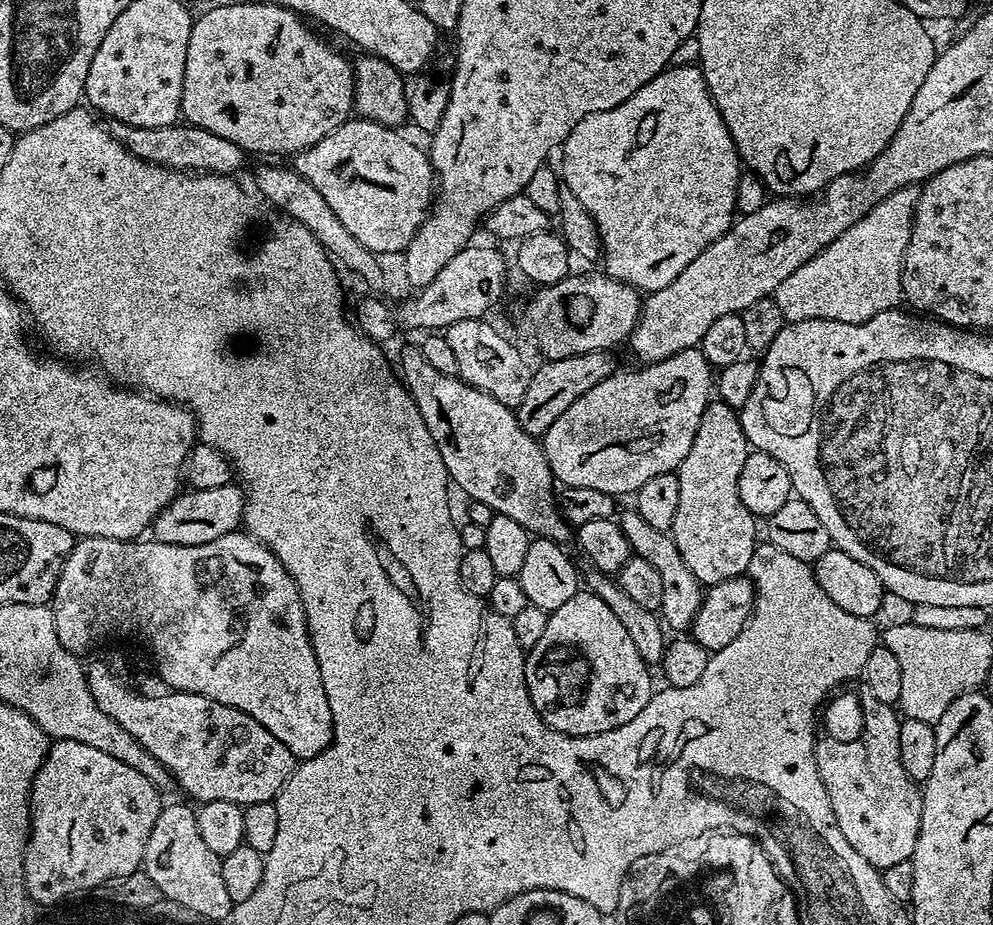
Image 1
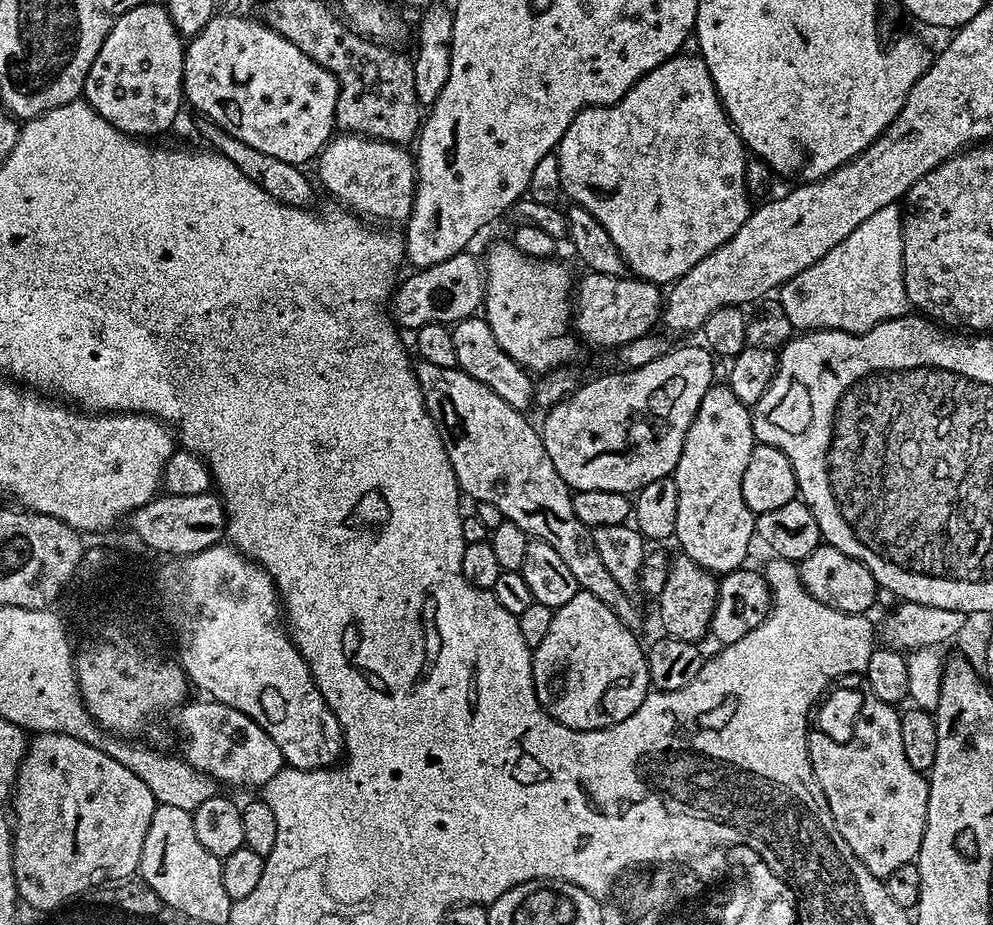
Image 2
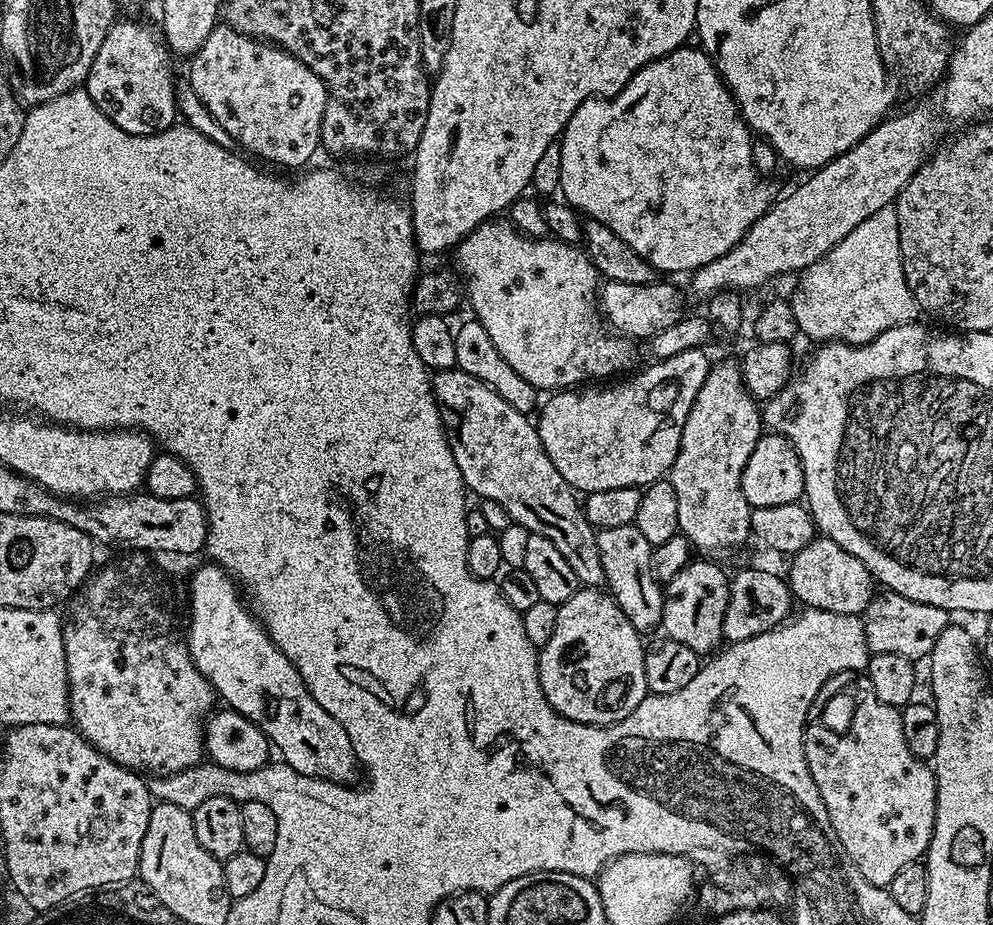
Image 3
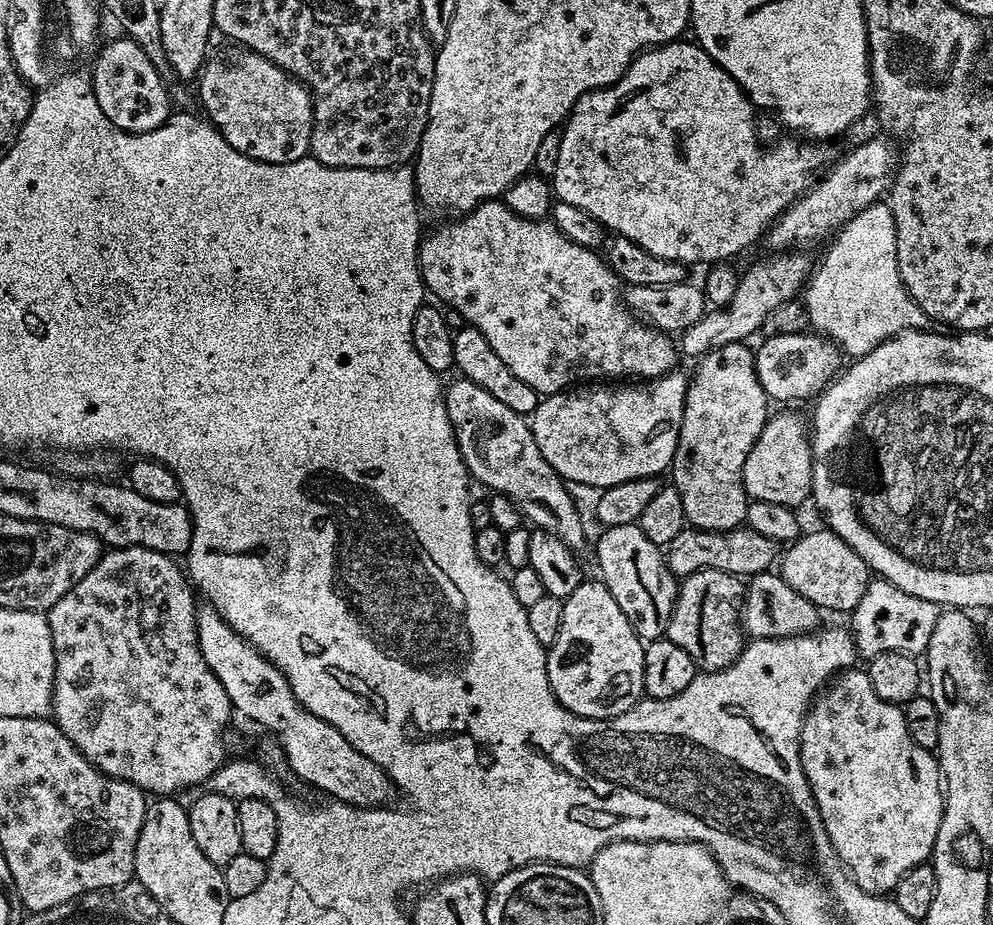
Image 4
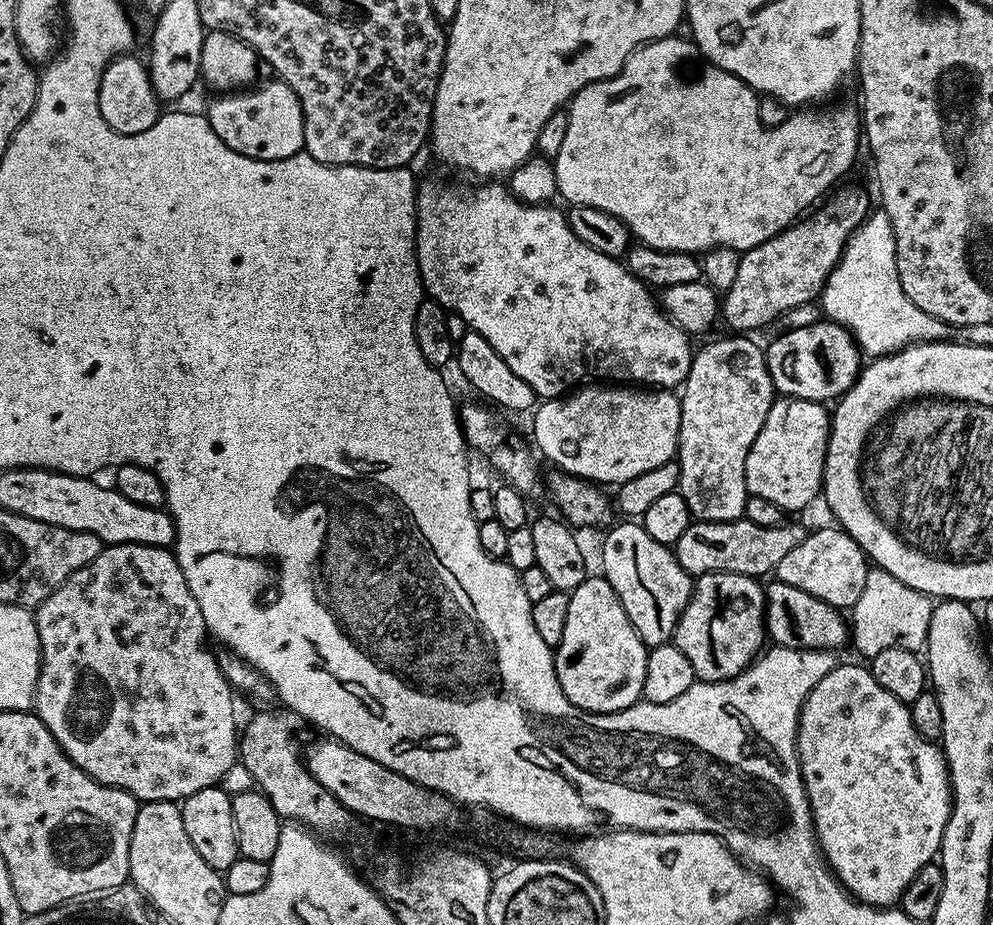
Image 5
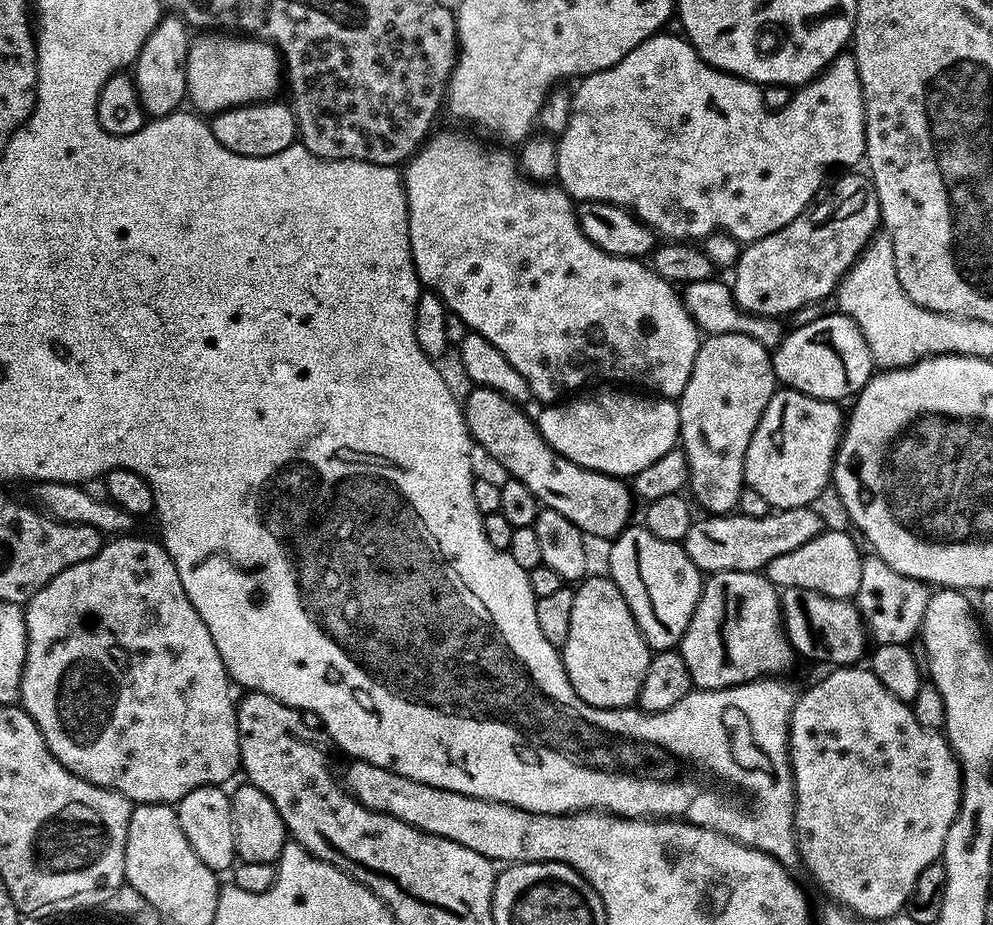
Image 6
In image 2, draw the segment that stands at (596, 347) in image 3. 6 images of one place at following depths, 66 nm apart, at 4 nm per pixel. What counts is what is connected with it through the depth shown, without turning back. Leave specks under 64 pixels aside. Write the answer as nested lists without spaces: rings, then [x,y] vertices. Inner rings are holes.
[[[510,242],[504,244],[496,244],[488,252],[488,261],[483,261],[484,278],[484,298],[482,305],[483,319],[487,320],[490,330],[494,330],[494,338],[498,338],[498,346],[502,346],[502,350],[506,350],[506,354],[510,354],[510,358],[514,358],[514,362],[518,362],[523,368],[528,369],[533,374],[543,374],[550,372],[554,368],[563,368],[571,365],[571,360],[576,356],[576,344],[578,340],[570,331],[570,325],[574,320],[574,276],[572,280],[572,272],[564,264],[559,264],[559,259],[549,258],[546,260],[536,260],[533,256],[522,254]]]

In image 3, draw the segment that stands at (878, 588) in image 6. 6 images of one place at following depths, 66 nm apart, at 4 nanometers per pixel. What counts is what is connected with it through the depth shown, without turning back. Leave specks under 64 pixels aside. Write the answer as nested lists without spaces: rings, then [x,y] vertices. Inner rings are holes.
[[[883,591],[873,597],[863,613],[864,633],[871,653],[896,653],[913,660],[927,657],[938,636],[950,623],[950,613],[929,603],[914,602],[896,592]]]

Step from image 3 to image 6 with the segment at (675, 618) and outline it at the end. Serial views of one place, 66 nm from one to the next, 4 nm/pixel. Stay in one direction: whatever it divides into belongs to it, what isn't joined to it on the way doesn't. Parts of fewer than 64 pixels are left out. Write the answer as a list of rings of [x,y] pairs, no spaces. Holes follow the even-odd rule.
[[[714,572],[704,581],[704,589],[700,591],[698,606],[690,618],[690,626],[686,626],[686,634],[680,639],[678,645],[680,657],[686,662],[686,670],[690,670],[690,678],[693,685],[700,690],[722,690],[733,688],[739,684],[749,684],[751,680],[762,680],[765,678],[776,678],[792,664],[794,653],[792,643],[788,641],[788,635],[784,632],[784,615],[780,612],[780,592],[775,584],[768,581],[767,575],[760,572]]]

